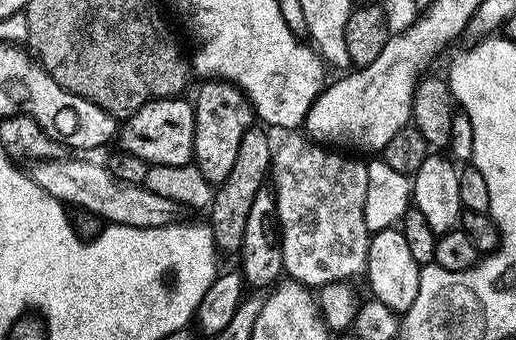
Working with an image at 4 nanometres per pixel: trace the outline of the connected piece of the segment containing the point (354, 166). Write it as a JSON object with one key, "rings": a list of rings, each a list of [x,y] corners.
{"rings":[[[308,136],[286,137],[282,145],[280,142],[276,146],[271,174],[281,220],[285,272],[309,287],[352,282],[352,277],[362,276],[369,264],[371,234],[364,214],[369,166],[310,141]]]}

